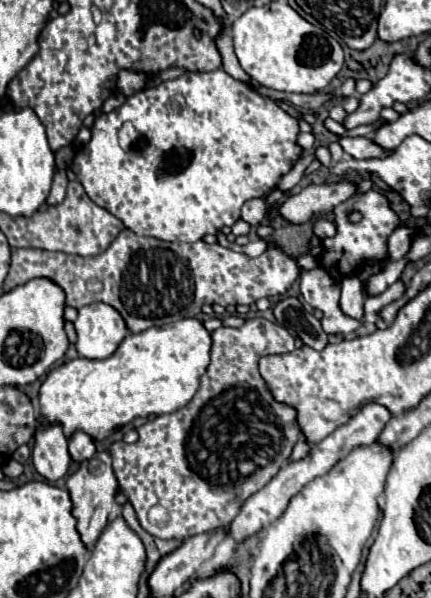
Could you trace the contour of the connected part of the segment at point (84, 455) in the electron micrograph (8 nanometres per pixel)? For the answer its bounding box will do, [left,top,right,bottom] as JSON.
[70,432,96,462]

